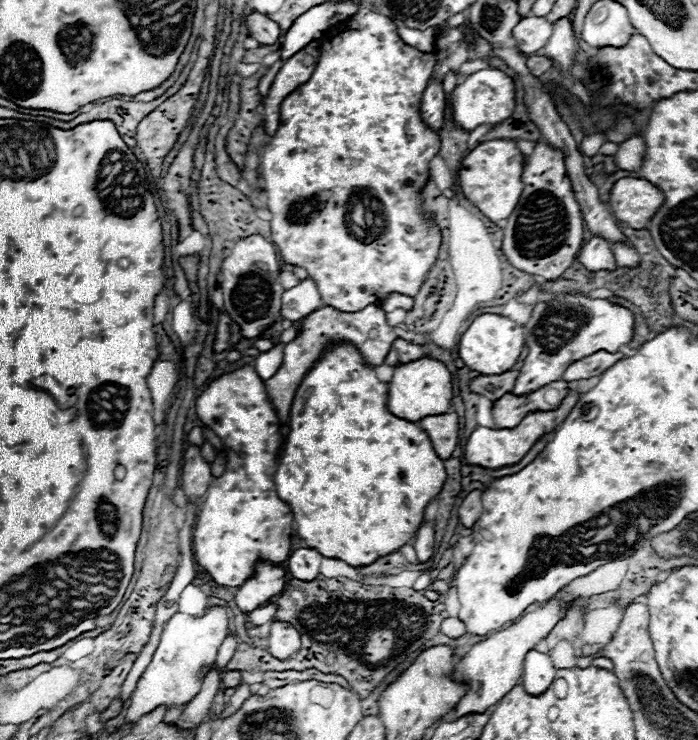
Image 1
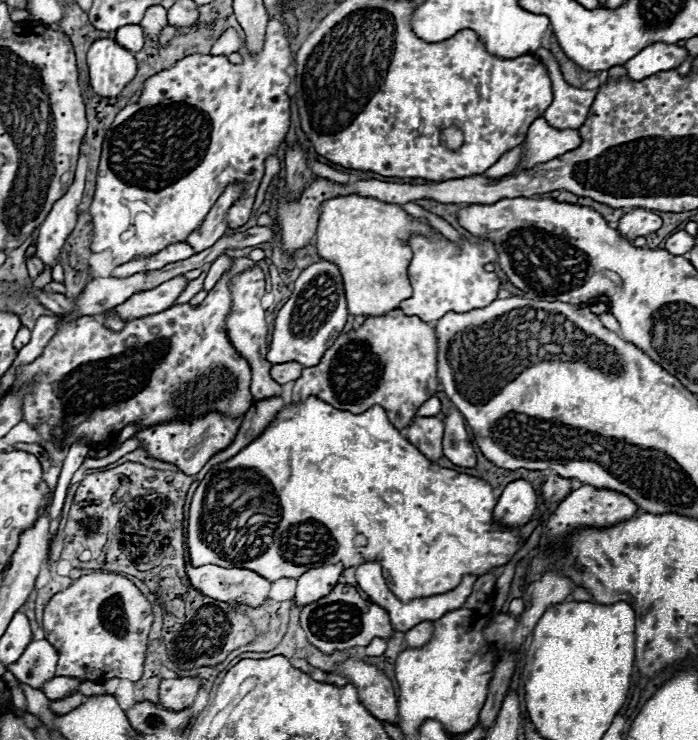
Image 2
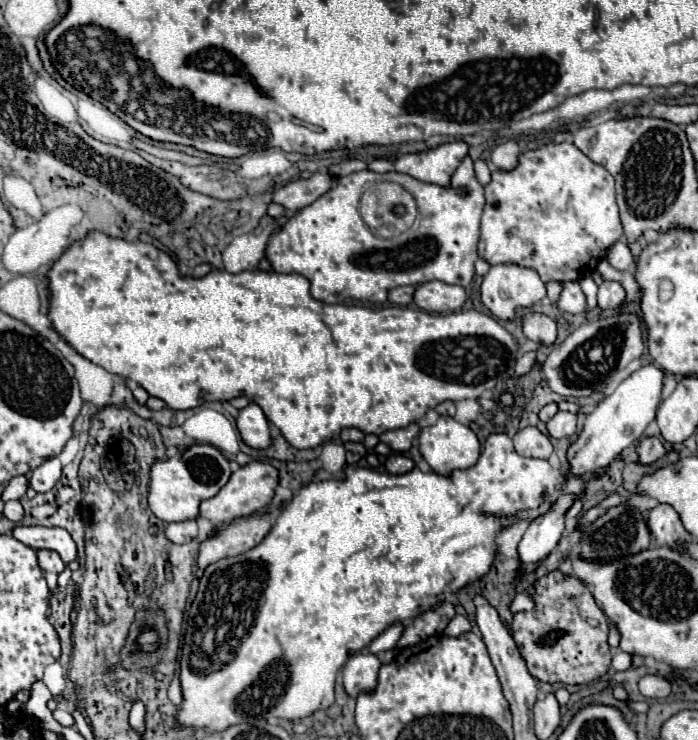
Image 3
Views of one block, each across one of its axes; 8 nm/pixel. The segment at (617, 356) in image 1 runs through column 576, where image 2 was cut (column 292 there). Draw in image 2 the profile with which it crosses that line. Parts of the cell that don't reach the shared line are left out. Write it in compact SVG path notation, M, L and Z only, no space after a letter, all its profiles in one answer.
M284 362L284 364L274 364L270 374L272 378L278 382L278 384L286 384L290 380L298 380L300 378L300 372L302 372L302 364L296 364L296 362Z

